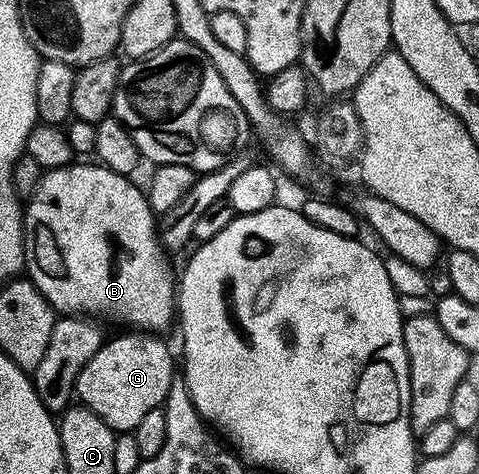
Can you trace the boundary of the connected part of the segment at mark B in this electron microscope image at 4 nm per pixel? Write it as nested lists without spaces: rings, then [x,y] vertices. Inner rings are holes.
[[[74,162],[65,168],[50,168],[42,175],[39,186],[28,197],[27,207],[23,212],[23,227],[25,229],[25,268],[28,279],[33,281],[35,287],[47,298],[47,302],[58,314],[84,314],[90,318],[102,318],[118,320],[121,324],[129,324],[133,330],[152,329],[153,320],[161,316],[161,312],[172,313],[175,308],[175,268],[169,265],[170,257],[161,243],[161,237],[157,234],[158,221],[155,213],[149,205],[149,197],[144,191],[141,192],[132,184],[128,175],[121,175],[102,166],[100,163],[80,164]]]

